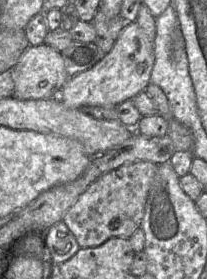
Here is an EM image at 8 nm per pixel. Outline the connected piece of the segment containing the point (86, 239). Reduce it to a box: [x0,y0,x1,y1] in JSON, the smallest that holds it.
[62,161,158,247]

